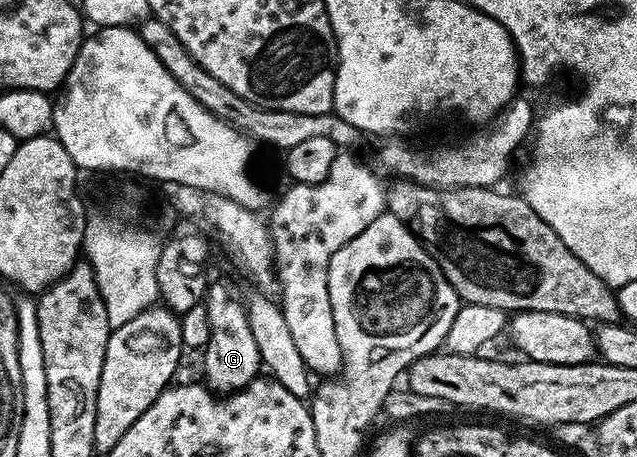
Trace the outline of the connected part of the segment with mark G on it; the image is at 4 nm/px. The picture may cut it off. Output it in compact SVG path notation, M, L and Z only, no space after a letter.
M211 283L206 290L205 306L208 310L210 340L202 356L204 383L215 394L229 394L240 391L260 376L260 361L256 350L256 338L248 326L248 314L243 297L234 296L226 284Z

